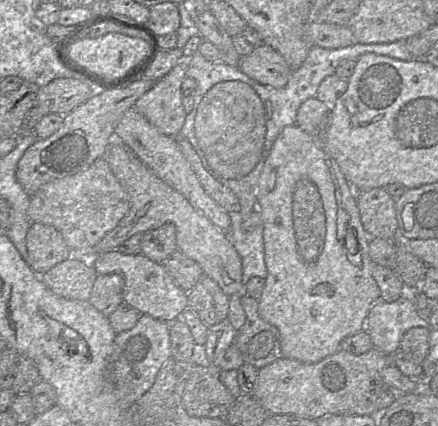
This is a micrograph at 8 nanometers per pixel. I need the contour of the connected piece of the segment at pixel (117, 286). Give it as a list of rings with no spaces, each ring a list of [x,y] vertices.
[[[118,274],[98,275],[90,294],[90,304],[104,316],[109,316],[123,302],[124,279]]]

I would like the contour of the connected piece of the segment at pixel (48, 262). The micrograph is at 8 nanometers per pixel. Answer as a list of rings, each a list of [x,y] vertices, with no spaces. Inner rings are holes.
[[[32,223],[27,235],[28,258],[32,270],[43,275],[55,265],[73,256],[73,250],[66,244],[61,232],[43,223]]]

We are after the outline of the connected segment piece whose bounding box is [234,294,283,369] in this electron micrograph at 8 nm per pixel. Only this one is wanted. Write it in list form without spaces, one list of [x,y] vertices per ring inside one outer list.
[[[245,294],[240,295],[240,300],[246,319],[236,333],[234,345],[240,351],[244,363],[261,369],[283,358],[279,331],[260,317],[259,300]]]

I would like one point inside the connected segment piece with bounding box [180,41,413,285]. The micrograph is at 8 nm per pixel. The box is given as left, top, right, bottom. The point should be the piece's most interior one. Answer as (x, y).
(235, 120)

